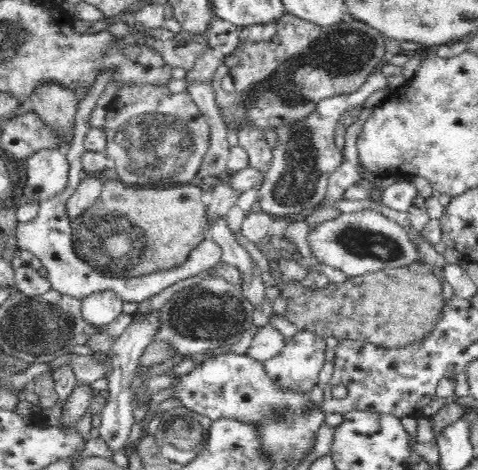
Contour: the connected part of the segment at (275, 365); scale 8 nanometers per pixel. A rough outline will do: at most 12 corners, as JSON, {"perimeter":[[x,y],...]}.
{"perimeter":[[306,330],[264,369],[282,387],[310,395],[326,340]]}

